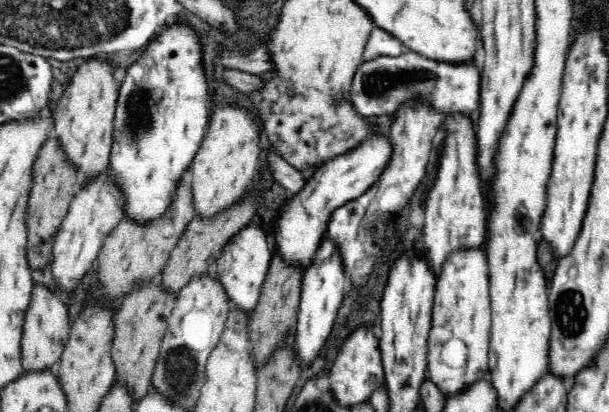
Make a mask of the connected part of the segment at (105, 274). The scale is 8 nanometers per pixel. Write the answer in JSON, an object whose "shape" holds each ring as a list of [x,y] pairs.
{"shape":[[[187,169],[181,175],[181,179],[177,179],[177,183],[173,185],[171,205],[169,205],[169,209],[165,209],[165,213],[161,217],[155,217],[151,221],[137,221],[123,213],[121,221],[107,235],[103,247],[98,253],[99,280],[103,285],[103,295],[112,301],[120,300],[133,289],[135,283],[145,284],[154,276],[162,274],[171,250],[183,235],[187,224],[197,215],[190,169]]]}

